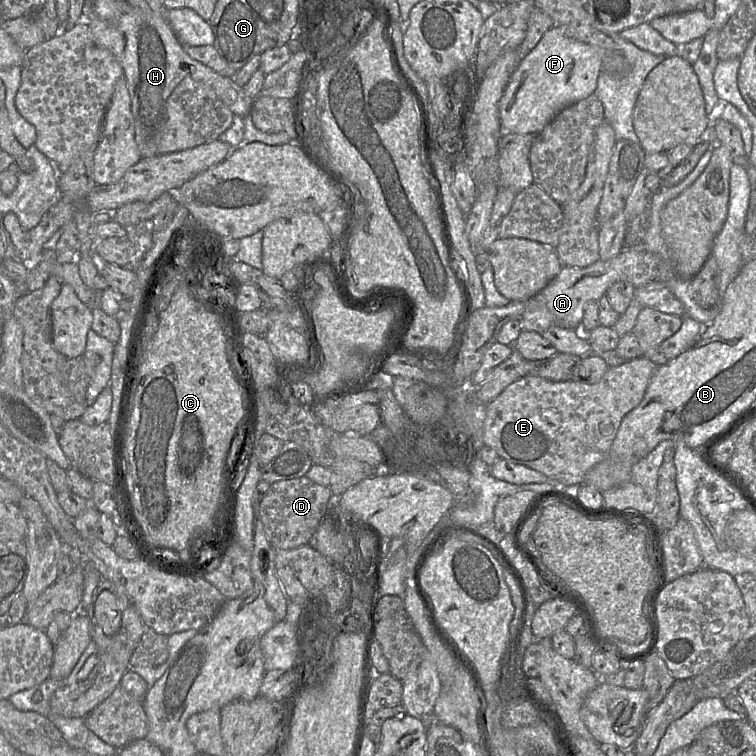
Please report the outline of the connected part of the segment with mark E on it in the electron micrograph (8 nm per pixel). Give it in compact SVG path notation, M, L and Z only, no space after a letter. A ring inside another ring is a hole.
M637 357L608 367L600 381L594 384L577 380L557 382L525 375L486 405L484 445L493 448L500 458L527 466L566 486L577 487L583 484L585 474L607 457L622 419L642 401L657 367L646 357Z

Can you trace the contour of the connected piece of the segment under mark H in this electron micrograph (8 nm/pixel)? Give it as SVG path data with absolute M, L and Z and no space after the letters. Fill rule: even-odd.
M129 5L117 20L86 18L79 22L87 23L94 43L111 51L123 68L135 123L135 141L143 158L158 155L158 144L167 120L167 100L186 77L210 85L234 114L243 118L250 114L254 99L247 96L233 78L222 76L191 58L164 15L149 15Z

